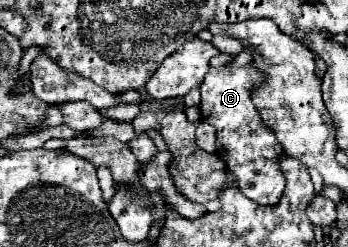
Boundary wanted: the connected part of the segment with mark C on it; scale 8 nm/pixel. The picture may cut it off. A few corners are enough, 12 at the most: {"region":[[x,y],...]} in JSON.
{"region":[[210,68],[202,120],[240,192],[276,204],[282,148],[252,104],[266,74]]}

